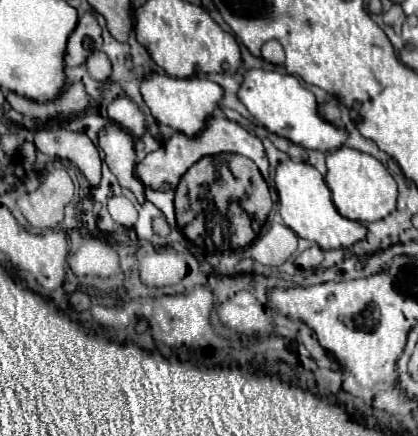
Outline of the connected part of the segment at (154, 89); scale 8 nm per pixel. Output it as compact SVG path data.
M149 71L141 77L139 91L143 95L145 105L151 109L151 115L161 123L171 127L173 131L185 133L189 137L197 135L209 117L209 113L219 105L223 97L223 89L209 81L209 79L199 79L199 77L187 77L187 79L177 79L169 75L161 75L157 71Z

